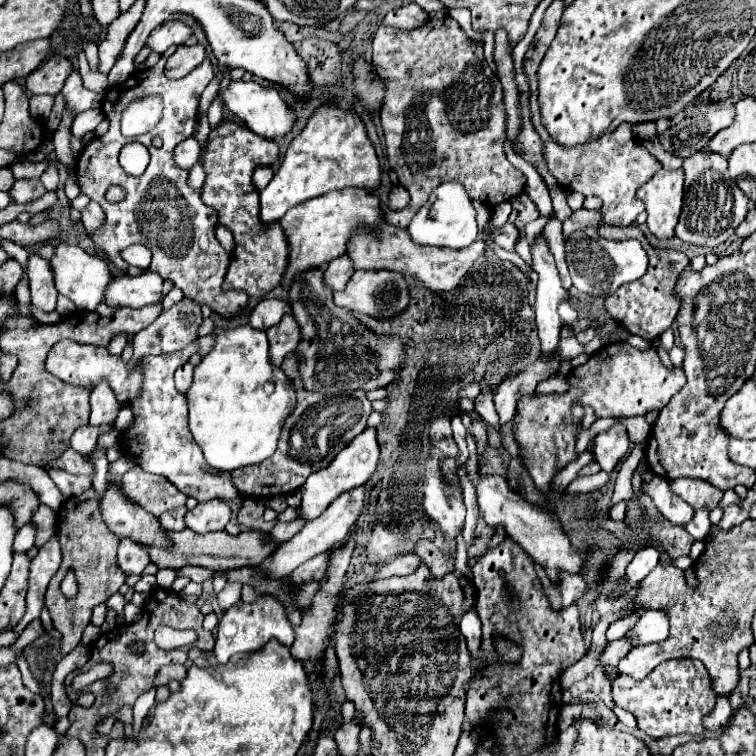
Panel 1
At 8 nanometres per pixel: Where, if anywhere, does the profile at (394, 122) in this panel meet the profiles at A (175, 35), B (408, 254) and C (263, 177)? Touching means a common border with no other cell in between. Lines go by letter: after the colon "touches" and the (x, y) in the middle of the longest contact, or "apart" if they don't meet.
A: apart
B: touches (395, 225)
C: apart

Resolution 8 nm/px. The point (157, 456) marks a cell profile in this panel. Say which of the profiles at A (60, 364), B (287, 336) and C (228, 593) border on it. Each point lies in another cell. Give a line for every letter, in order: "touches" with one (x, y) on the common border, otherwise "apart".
A: touches (143, 382)
B: apart
C: apart

